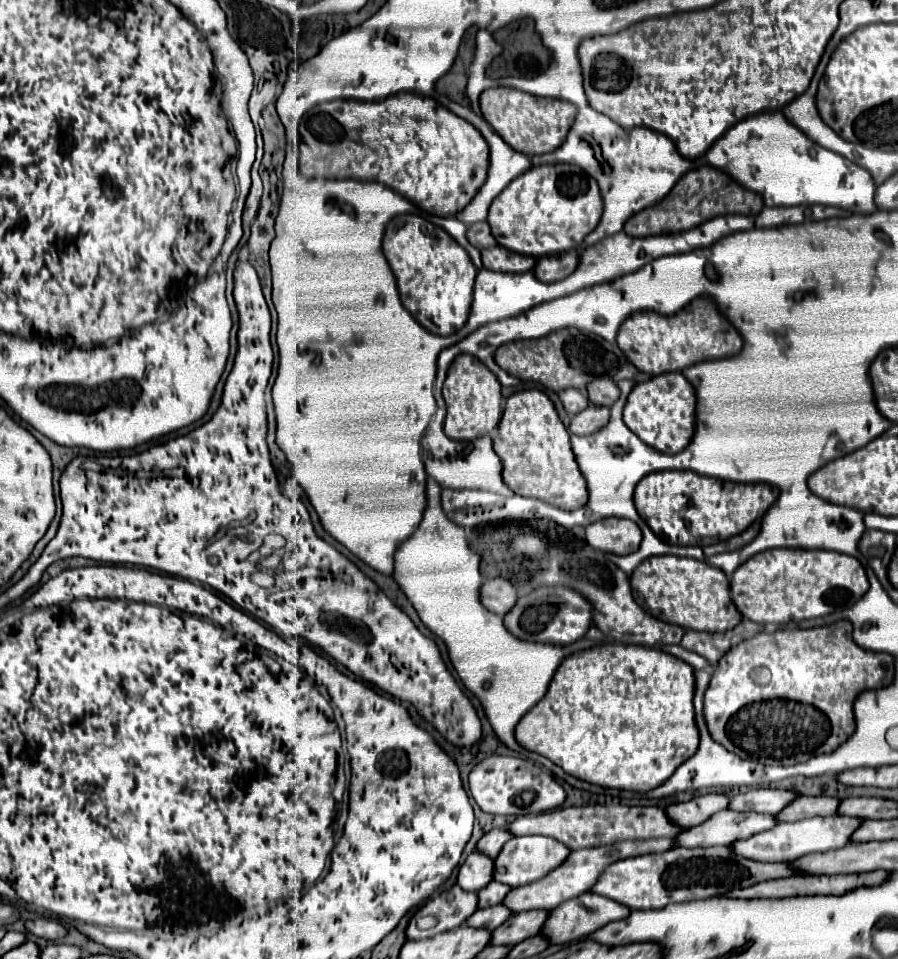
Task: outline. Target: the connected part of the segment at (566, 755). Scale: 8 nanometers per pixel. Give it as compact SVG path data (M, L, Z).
M602 643L560 663L544 701L516 725L516 741L582 781L650 791L698 749L692 697L694 669L688 663L652 647Z

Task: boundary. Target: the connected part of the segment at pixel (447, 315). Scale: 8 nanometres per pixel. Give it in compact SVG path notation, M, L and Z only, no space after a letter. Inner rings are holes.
M398 215L386 225L384 233L384 255L398 281L398 291L402 305L410 315L430 333L452 335L464 327L472 289L476 279L476 267L472 265L468 253L444 233L444 229L424 221L418 215Z

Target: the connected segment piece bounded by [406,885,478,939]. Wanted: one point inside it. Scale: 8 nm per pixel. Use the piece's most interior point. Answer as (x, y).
(452, 907)

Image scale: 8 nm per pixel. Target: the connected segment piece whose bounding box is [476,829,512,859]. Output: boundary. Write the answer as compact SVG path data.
M492 829L492 831L488 831L488 833L478 841L476 851L488 855L490 859L496 859L496 855L500 853L502 845L504 845L508 839L512 839L512 835L510 835L506 829Z

